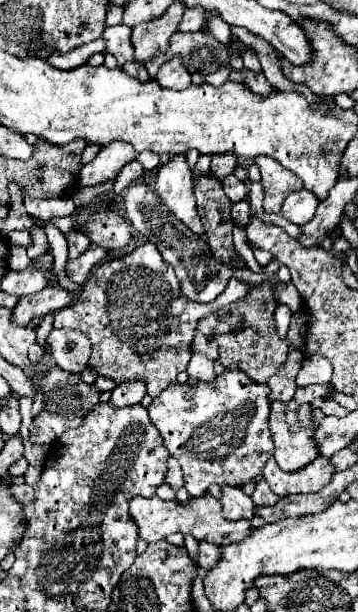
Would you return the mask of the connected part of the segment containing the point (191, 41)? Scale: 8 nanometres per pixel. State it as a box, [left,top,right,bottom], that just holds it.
[146,32,230,78]

